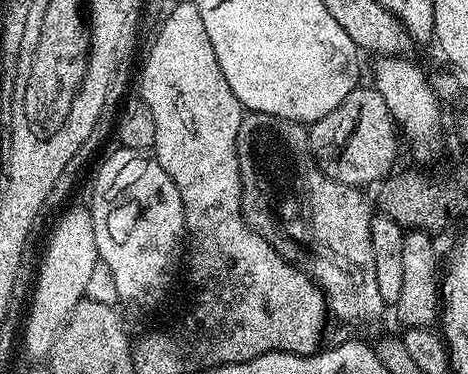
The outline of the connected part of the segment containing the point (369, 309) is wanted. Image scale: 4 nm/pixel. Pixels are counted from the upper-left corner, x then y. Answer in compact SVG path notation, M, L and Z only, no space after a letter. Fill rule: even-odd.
M264 112L243 113L236 148L242 177L242 219L256 233L268 239L285 262L298 267L321 288L333 317L335 314L340 321L351 322L354 326L376 321L382 314L384 303L380 287L376 285L371 199L369 202L359 187L340 184L322 173L310 151L307 127L301 122L268 116Z

